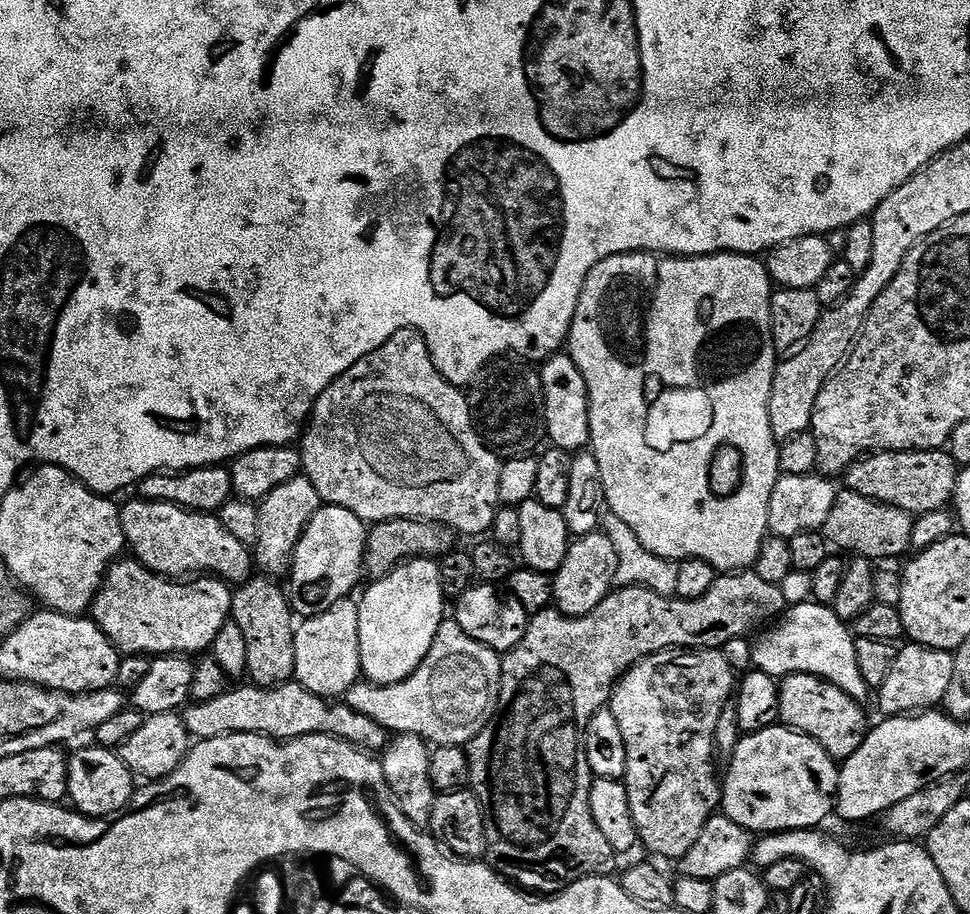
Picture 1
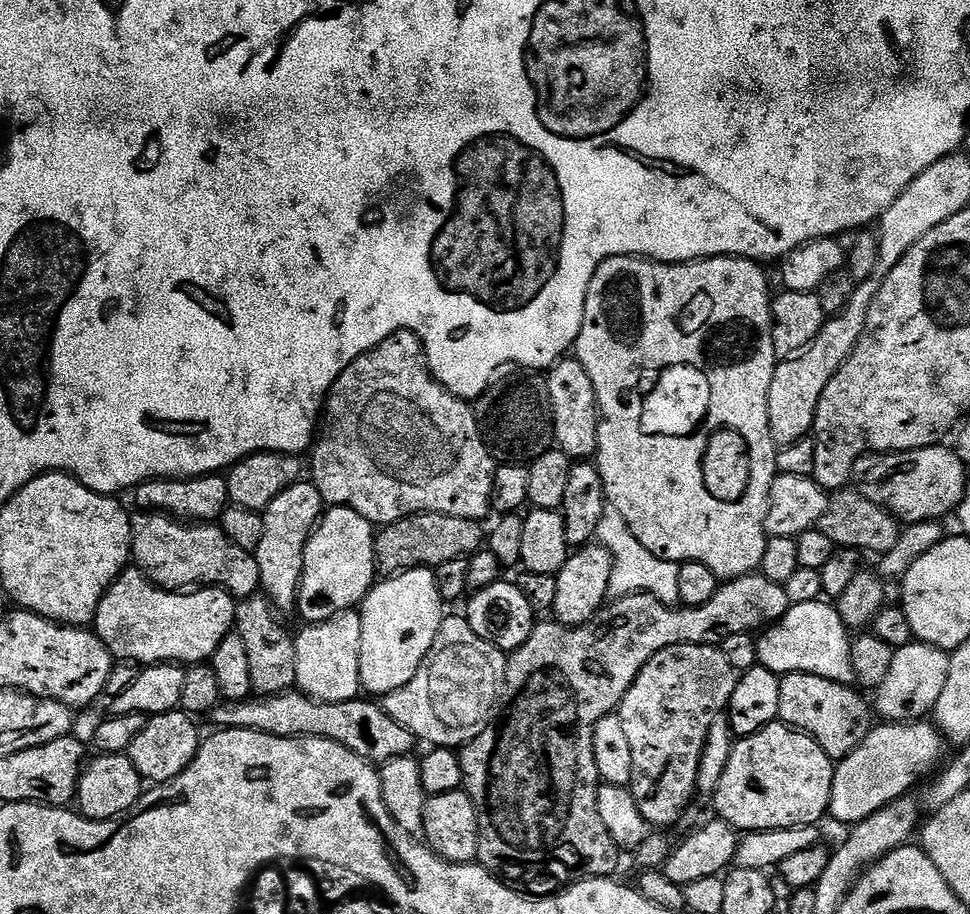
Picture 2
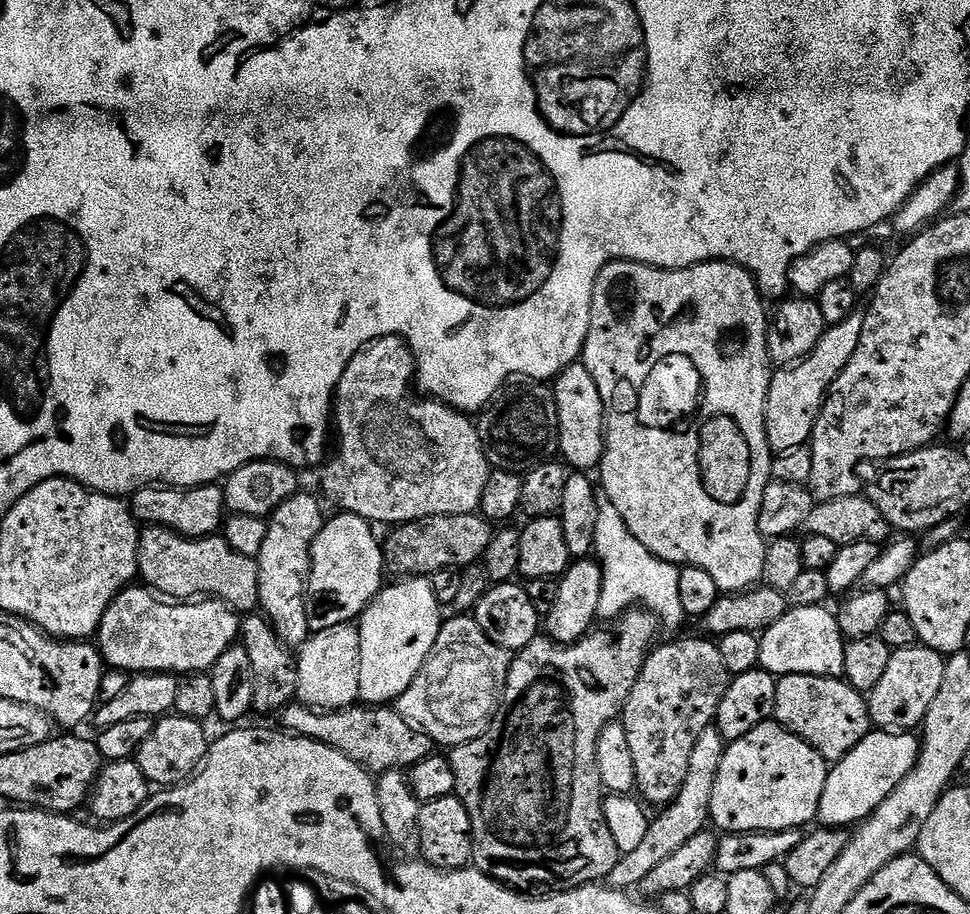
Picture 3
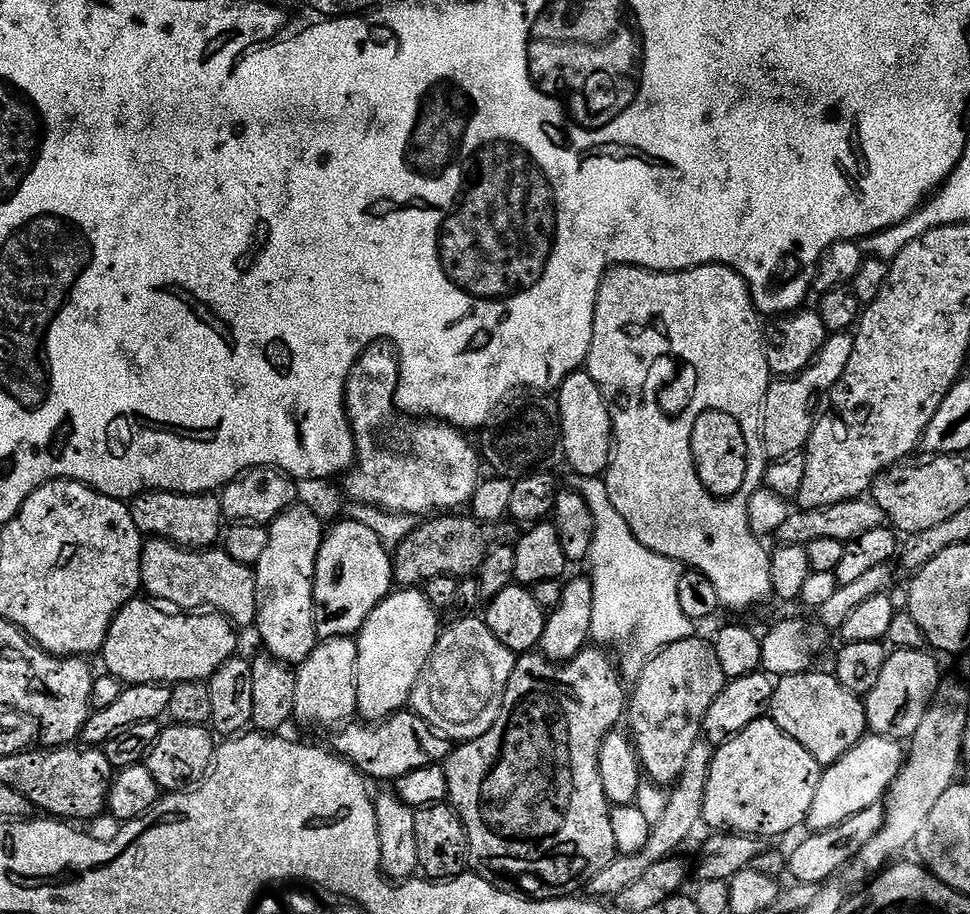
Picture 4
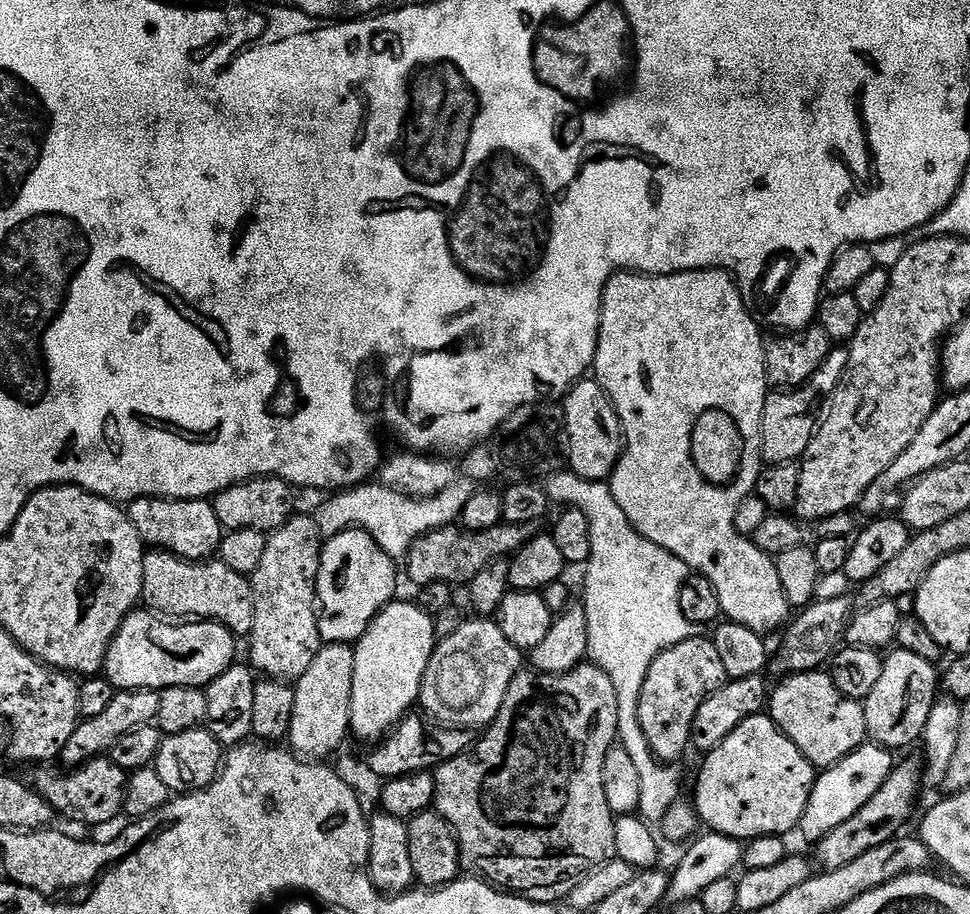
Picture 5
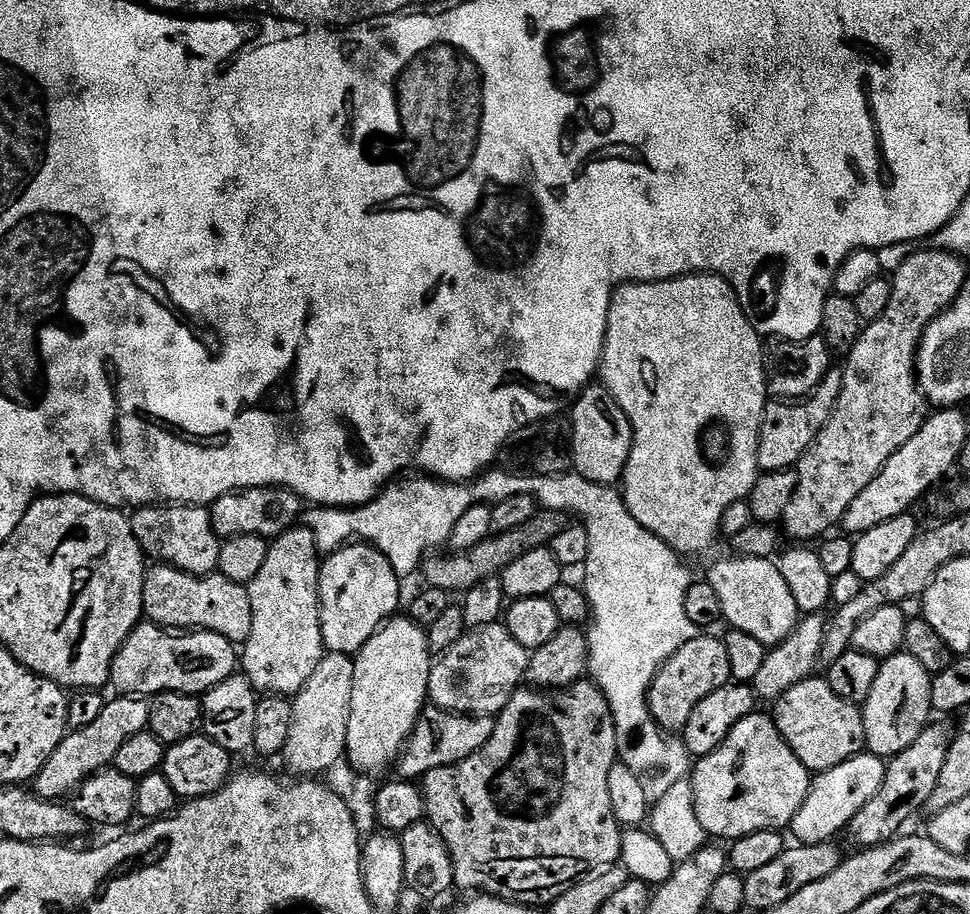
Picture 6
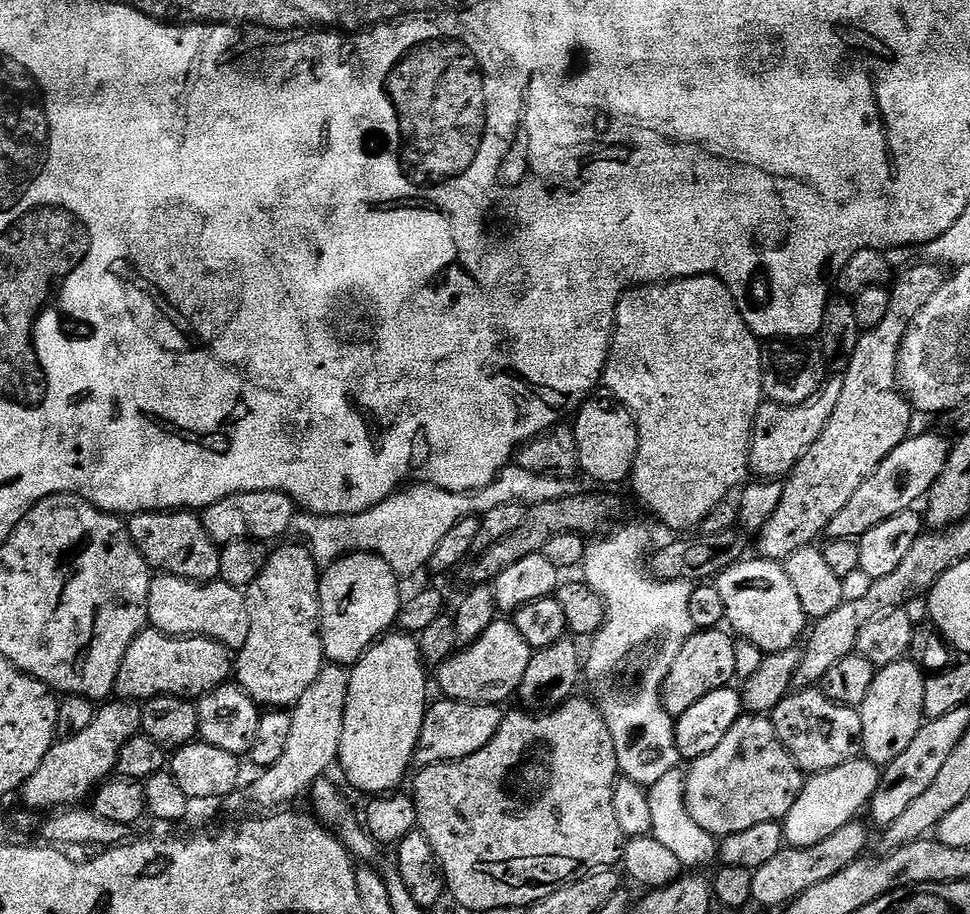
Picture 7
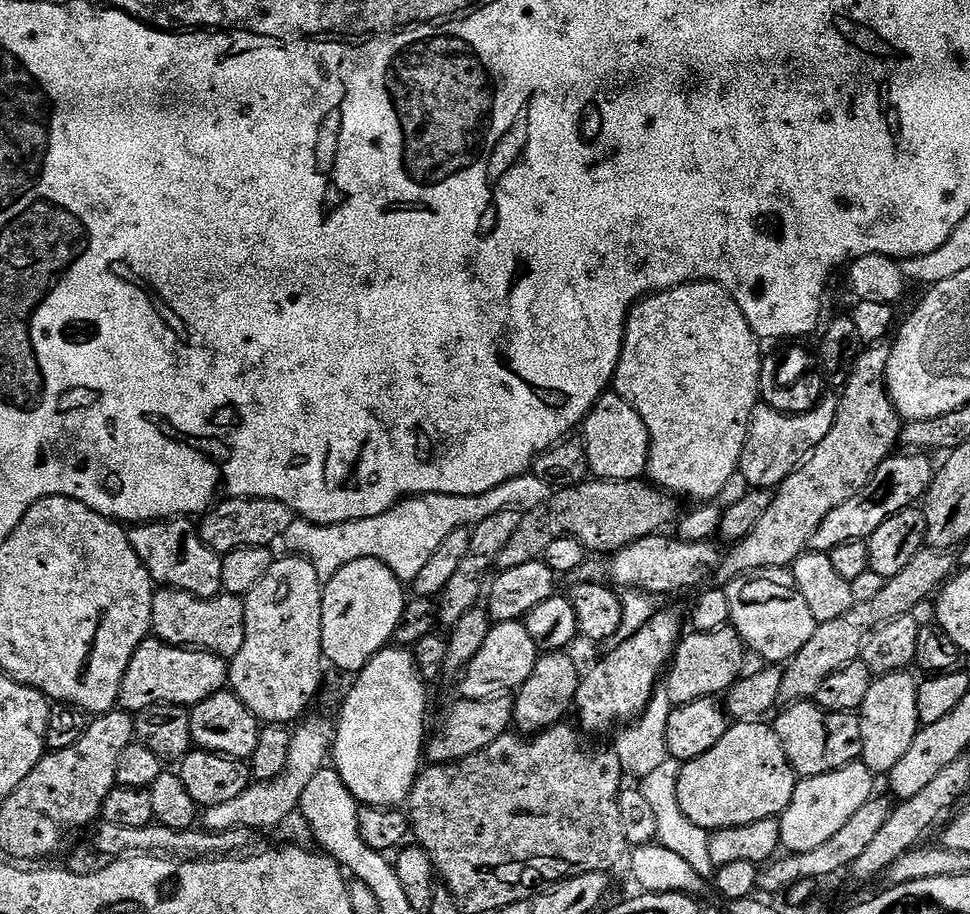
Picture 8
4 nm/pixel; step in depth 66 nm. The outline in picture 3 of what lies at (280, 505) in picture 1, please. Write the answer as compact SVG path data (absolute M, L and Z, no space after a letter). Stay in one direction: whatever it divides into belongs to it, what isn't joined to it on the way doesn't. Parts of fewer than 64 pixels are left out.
M307 490L291 496L267 517L266 542L256 557L258 566L259 611L268 617L278 638L289 646L308 641L308 575L312 569L312 543L322 530L326 513Z

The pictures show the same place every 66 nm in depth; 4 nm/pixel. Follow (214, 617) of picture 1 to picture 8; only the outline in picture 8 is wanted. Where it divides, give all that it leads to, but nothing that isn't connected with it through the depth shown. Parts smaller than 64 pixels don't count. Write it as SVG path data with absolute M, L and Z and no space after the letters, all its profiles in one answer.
M149 638L141 642L138 650L134 650L134 658L130 658L130 666L126 666L119 707L135 714L155 704L201 704L206 698L228 688L228 666L229 661L225 657L215 656L213 652Z

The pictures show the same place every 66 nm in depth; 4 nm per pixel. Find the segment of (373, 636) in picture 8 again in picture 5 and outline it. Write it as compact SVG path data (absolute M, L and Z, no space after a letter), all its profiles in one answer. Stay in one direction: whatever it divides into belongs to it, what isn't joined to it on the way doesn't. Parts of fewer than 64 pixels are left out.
M348 528L336 536L327 537L320 549L320 569L316 579L316 599L320 618L320 639L324 644L352 644L366 634L372 620L382 609L393 603L396 592L397 561L392 560L370 534L360 528Z

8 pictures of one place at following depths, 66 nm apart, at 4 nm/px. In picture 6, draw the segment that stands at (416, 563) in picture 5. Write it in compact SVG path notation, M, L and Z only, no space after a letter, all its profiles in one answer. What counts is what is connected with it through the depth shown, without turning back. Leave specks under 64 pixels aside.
M537 510L530 522L522 522L510 530L487 536L482 542L478 542L478 546L464 552L452 552L448 556L429 555L422 565L423 583L449 594L469 592L474 586L478 586L478 582L503 572L506 566L510 566L510 562L523 558L530 550L549 547L565 526L565 513Z

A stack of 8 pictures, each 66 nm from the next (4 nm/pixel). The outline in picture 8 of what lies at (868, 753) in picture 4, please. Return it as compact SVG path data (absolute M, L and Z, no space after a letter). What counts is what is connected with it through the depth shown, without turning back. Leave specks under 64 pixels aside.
M862 762L848 764L842 770L834 770L830 774L803 777L796 785L794 798L790 798L790 806L786 806L786 810L778 818L781 845L789 853L805 852L822 846L829 838L834 838L834 834L838 834L838 830L842 830L842 826L850 822L852 815L862 806L866 806L868 800L873 799L872 780L874 780L874 773Z

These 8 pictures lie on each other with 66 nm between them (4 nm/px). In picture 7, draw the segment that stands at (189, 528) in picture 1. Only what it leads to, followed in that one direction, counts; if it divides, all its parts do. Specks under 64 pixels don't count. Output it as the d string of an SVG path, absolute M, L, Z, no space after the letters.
M156 568L149 575L144 615L151 627L177 634L216 636L233 646L244 644L250 630L248 593L241 585L219 578L195 580L169 568Z

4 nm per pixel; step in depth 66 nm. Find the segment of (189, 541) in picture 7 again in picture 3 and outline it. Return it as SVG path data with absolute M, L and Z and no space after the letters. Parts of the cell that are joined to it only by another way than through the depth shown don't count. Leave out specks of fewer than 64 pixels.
M219 483L203 484L197 488L169 488L149 486L140 488L130 497L132 515L141 525L153 528L169 528L188 540L200 540L203 536L215 536L226 519L224 489Z

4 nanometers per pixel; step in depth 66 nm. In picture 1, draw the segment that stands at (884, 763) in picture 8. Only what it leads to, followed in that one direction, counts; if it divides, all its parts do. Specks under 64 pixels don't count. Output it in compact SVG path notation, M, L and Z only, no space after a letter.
M911 642L903 647L897 651L894 667L878 690L880 708L888 718L919 714L943 705L946 690L950 690L950 678L954 678L953 653Z

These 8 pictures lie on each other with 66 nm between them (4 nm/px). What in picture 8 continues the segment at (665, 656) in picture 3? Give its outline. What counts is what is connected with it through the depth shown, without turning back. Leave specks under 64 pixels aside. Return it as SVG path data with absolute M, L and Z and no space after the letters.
M729 626L713 632L692 632L676 646L672 663L667 665L662 684L673 706L689 704L698 698L719 697L742 676L742 658L746 651L744 639Z

